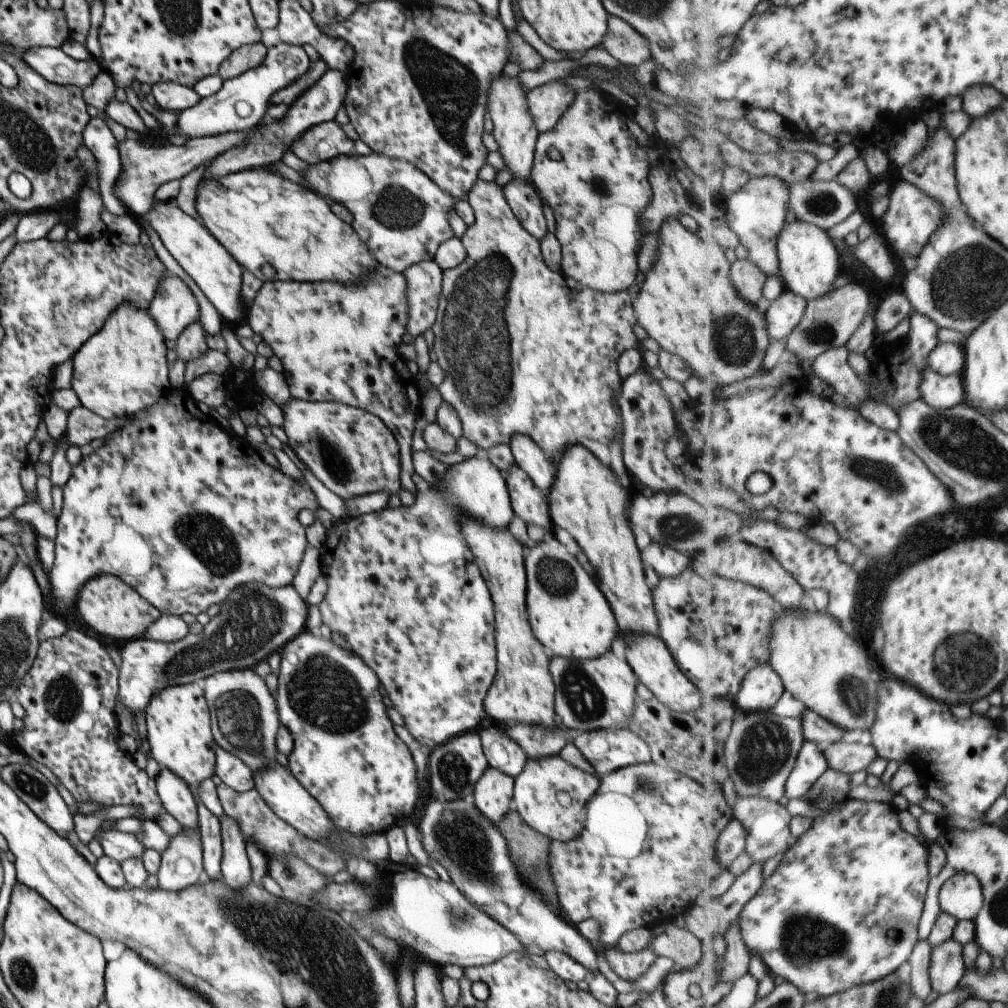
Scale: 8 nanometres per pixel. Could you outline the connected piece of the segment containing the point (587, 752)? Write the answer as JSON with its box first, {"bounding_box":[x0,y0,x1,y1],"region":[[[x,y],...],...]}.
{"bounding_box":[573,728,652,778],"region":[[[628,728],[582,731],[573,743],[600,778],[630,765],[652,761],[648,743]]]}

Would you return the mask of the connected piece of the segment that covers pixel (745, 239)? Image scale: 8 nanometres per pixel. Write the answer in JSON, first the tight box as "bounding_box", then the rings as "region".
{"bounding_box":[724,176,791,286],"region":[[[779,176],[754,177],[742,190],[724,200],[729,209],[729,226],[741,238],[742,244],[750,252],[752,259],[768,276],[779,277],[786,286],[779,257],[779,238],[787,225],[791,203],[791,184]]]}

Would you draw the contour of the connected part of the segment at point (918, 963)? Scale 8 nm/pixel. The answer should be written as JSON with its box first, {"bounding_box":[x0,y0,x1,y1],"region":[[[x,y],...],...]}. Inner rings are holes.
{"bounding_box":[911,940,934,998],"region":[[[928,940],[920,941],[915,948],[915,953],[911,956],[911,984],[915,996],[928,998],[934,990],[931,979],[931,962],[933,959],[933,944]]]}

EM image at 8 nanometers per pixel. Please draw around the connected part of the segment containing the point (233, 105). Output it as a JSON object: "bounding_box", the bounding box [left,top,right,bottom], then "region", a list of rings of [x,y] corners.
{"bounding_box":[173,42,311,139],"region":[[[281,42],[272,46],[267,49],[266,58],[256,68],[247,70],[233,79],[223,81],[222,88],[216,94],[203,97],[192,108],[177,113],[177,123],[173,134],[195,139],[253,129],[266,114],[270,97],[302,76],[310,65],[311,61],[302,45]]]}

